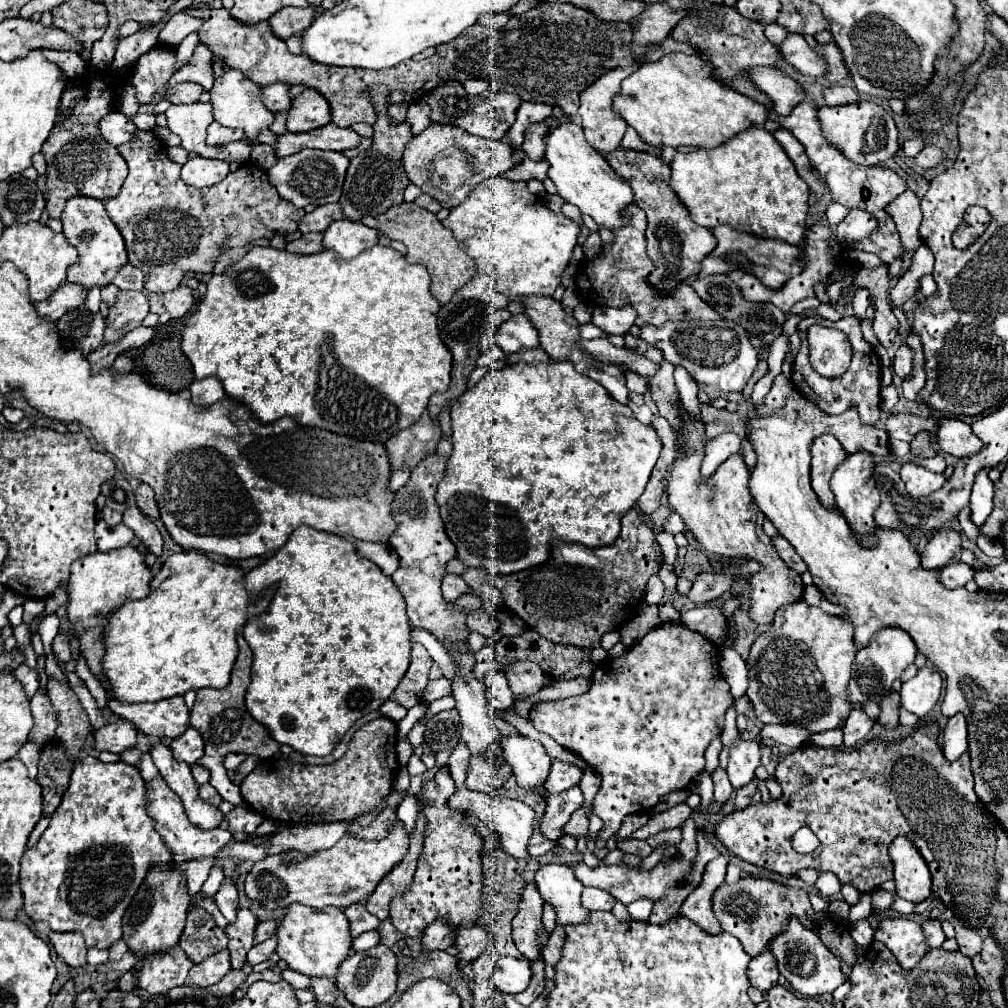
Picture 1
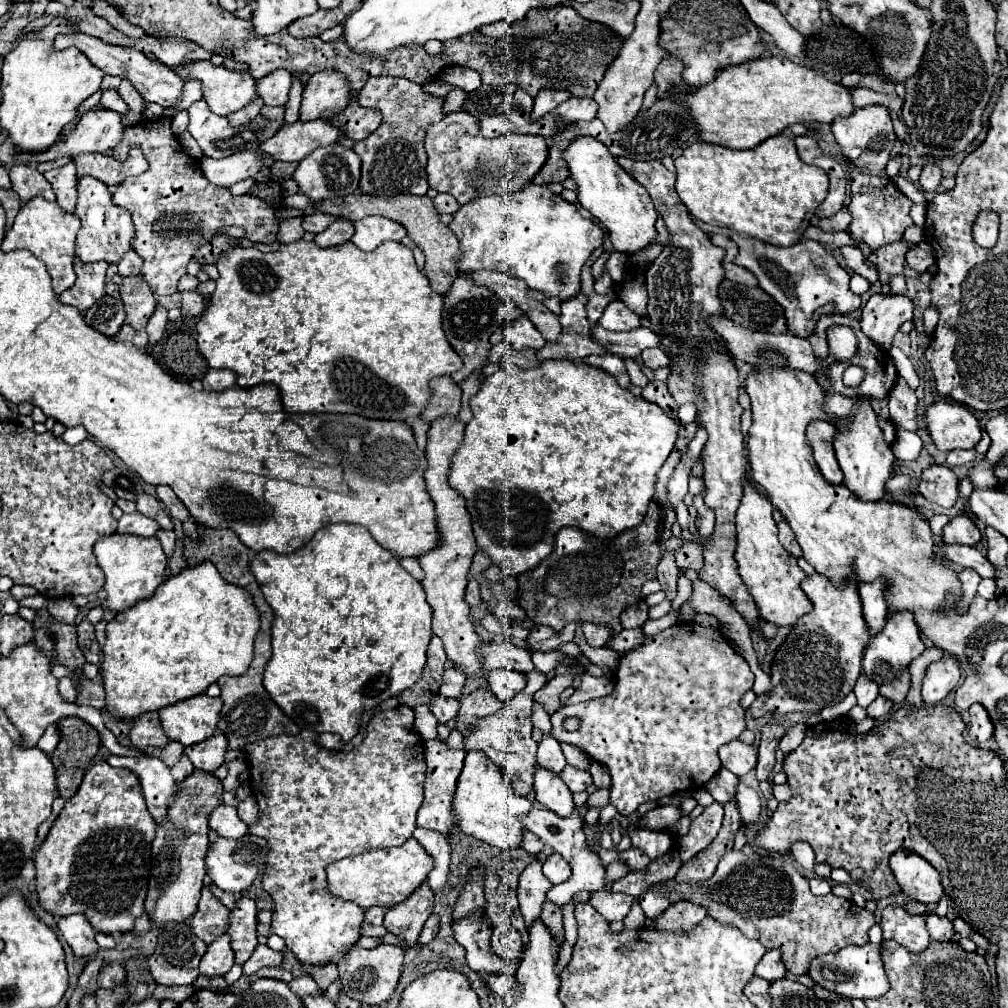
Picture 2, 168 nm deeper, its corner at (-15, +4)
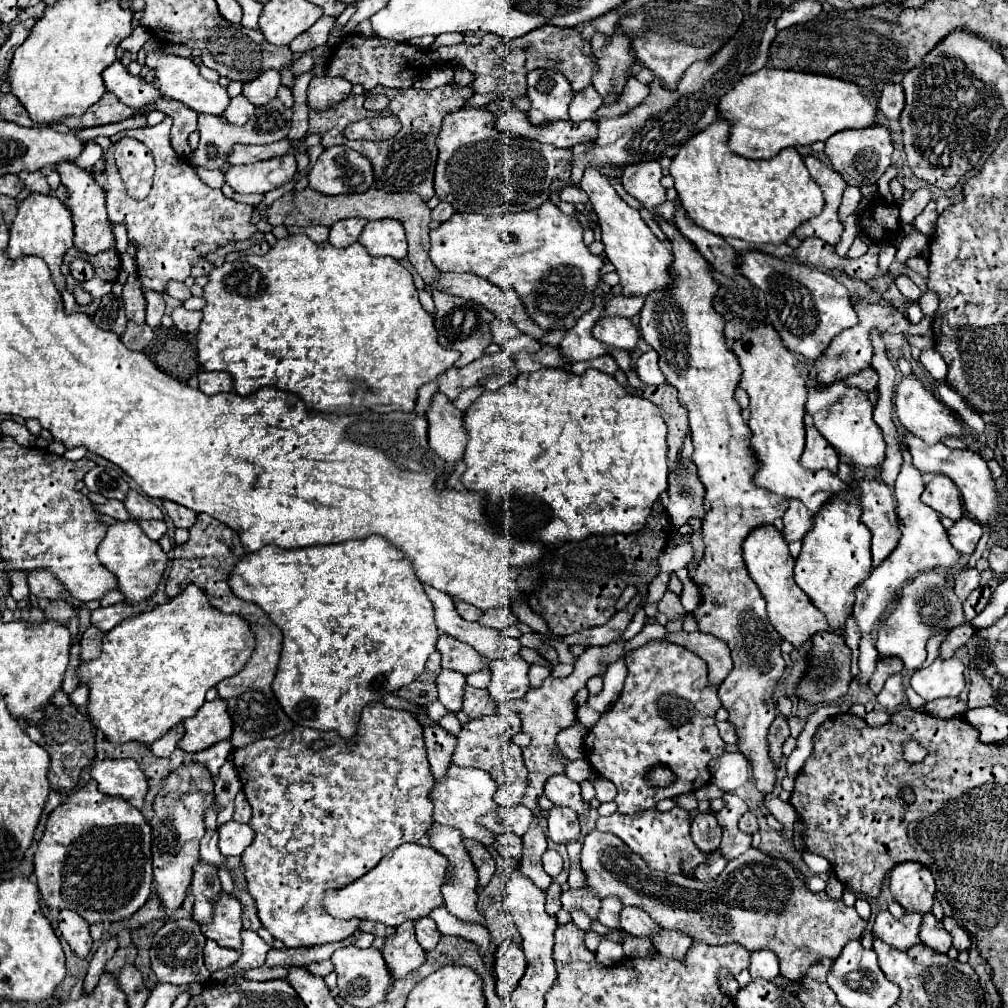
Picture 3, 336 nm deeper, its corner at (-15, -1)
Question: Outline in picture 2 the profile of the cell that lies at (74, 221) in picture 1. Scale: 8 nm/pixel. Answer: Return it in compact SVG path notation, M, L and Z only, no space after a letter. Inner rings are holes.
M90 176L78 178L76 216L82 222L82 228L76 238L76 256L82 262L106 260L108 264L118 264L122 254L132 248L134 228L132 228L130 214L128 214L128 210L124 210L112 202L112 194L104 182L90 178Z

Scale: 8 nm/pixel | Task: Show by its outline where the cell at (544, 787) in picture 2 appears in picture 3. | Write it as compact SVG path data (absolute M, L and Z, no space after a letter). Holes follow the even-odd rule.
M552 805L548 809L548 833L550 839L556 843L568 843L572 839L578 839L580 835L580 823L576 811L562 805Z

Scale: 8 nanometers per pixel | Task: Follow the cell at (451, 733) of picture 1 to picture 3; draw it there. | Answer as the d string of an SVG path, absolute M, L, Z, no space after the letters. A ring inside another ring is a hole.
M466 685L464 687L464 705L462 711L470 717L470 719L478 719L484 715L494 715L498 711L494 699L488 695L486 689L476 689Z

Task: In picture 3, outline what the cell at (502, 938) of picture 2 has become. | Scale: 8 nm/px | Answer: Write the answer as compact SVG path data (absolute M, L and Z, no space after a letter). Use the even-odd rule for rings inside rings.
M504 941L494 955L496 963L496 991L502 999L508 999L526 971L526 955L514 941Z

